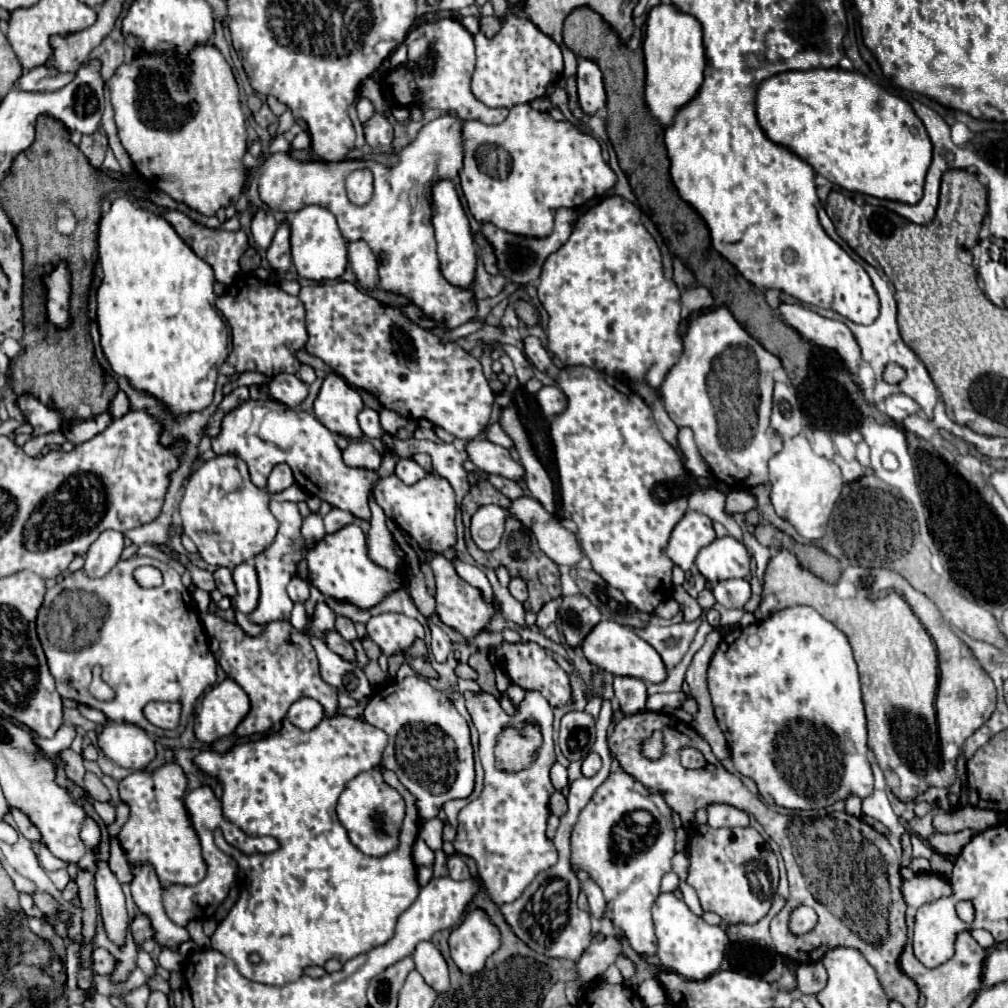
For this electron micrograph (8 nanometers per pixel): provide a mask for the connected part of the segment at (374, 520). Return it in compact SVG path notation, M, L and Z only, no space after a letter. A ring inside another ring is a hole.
M374 496L368 498L370 502L370 532L366 536L366 548L368 548L368 558L382 566L386 570L396 570L402 566L402 560L396 556L394 552L394 542L392 542L392 534L386 528L386 514L382 512L382 508L376 504Z

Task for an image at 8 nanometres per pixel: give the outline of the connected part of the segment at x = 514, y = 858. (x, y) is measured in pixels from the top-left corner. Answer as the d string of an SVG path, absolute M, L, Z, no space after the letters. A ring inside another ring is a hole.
M464 692L464 700L480 738L478 756L484 766L484 790L476 800L468 802L458 812L458 832L452 846L476 860L478 874L484 880L490 898L502 906L506 902L514 902L536 878L536 874L550 868L558 858L554 844L544 834L550 816L548 802L554 794L554 786L548 776L552 764L556 762L552 740L552 706L546 700L522 700L516 706L514 716L508 716L500 702L488 692ZM526 720L536 722L542 728L544 738L534 764L518 774L498 772L494 768L496 734L504 724L522 724Z

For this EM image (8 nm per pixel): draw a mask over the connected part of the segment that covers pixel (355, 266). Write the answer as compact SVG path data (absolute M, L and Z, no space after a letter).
M362 240L350 242L348 258L350 258L350 266L356 274L358 286L364 290L374 290L378 286L378 260L370 252L368 244L362 244Z

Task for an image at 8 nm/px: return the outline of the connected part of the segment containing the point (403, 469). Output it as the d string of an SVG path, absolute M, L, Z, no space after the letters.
M400 460L398 468L396 468L396 476L404 484L416 484L418 480L422 480L426 476L426 470L422 466L418 466L414 460Z

